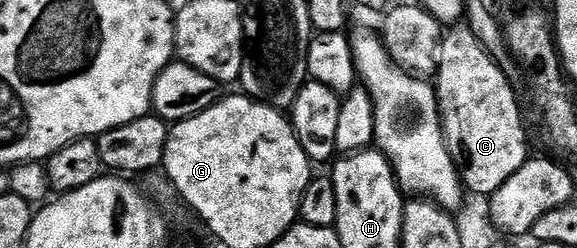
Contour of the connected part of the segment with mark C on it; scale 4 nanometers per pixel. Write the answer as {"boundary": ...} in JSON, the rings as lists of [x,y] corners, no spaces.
{"boundary":[[[454,27],[441,39],[436,92],[442,138],[463,186],[474,193],[495,193],[528,159],[526,133],[518,118],[514,93],[498,70],[499,62],[486,53],[469,28]]]}

